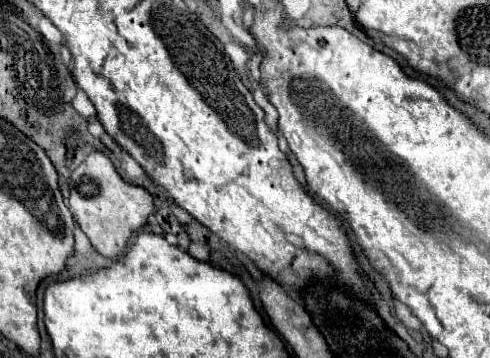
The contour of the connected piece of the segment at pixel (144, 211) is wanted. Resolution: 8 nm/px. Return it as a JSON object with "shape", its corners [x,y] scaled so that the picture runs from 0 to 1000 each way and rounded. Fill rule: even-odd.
{"shape":[[[196,422],[184,427],[143,494],[143,589],[192,696],[204,712],[233,723],[257,690],[265,656],[318,589],[318,573],[314,550],[294,522],[253,506],[233,455],[212,427]]]}

